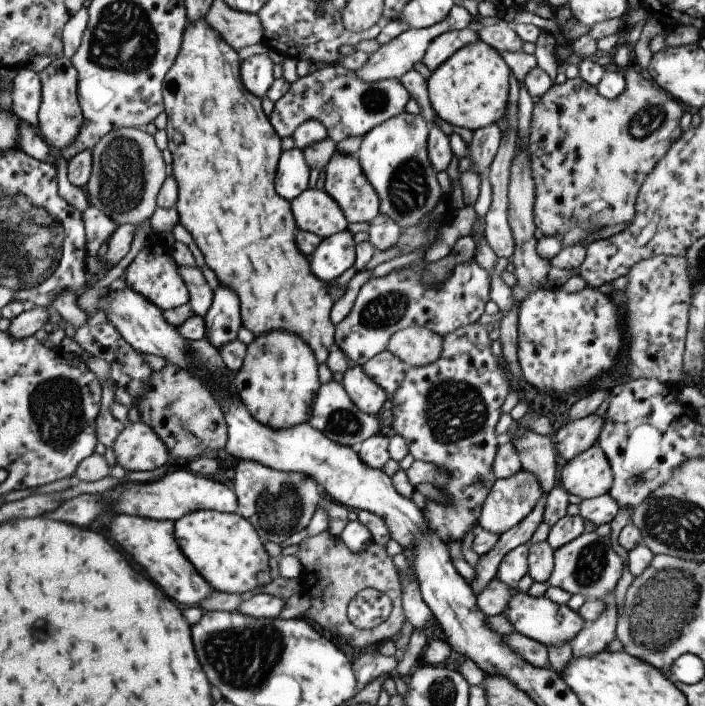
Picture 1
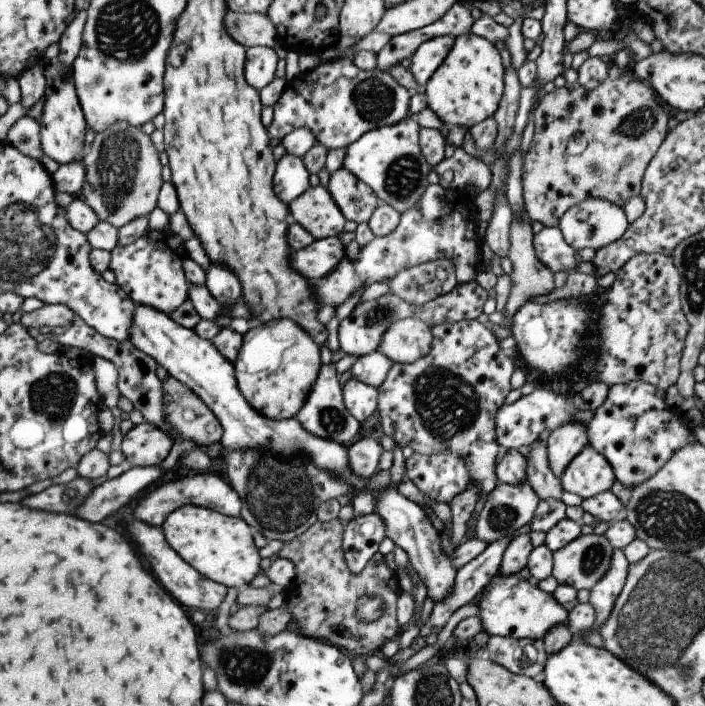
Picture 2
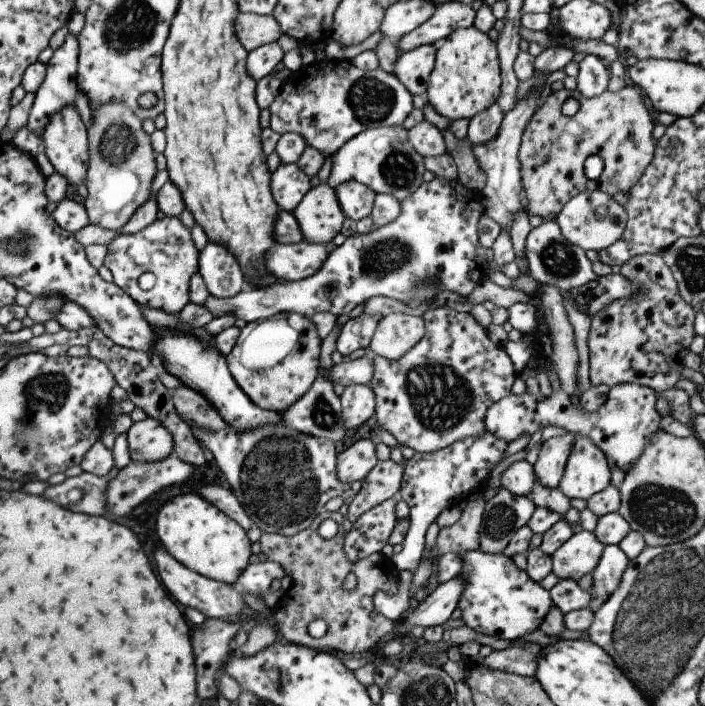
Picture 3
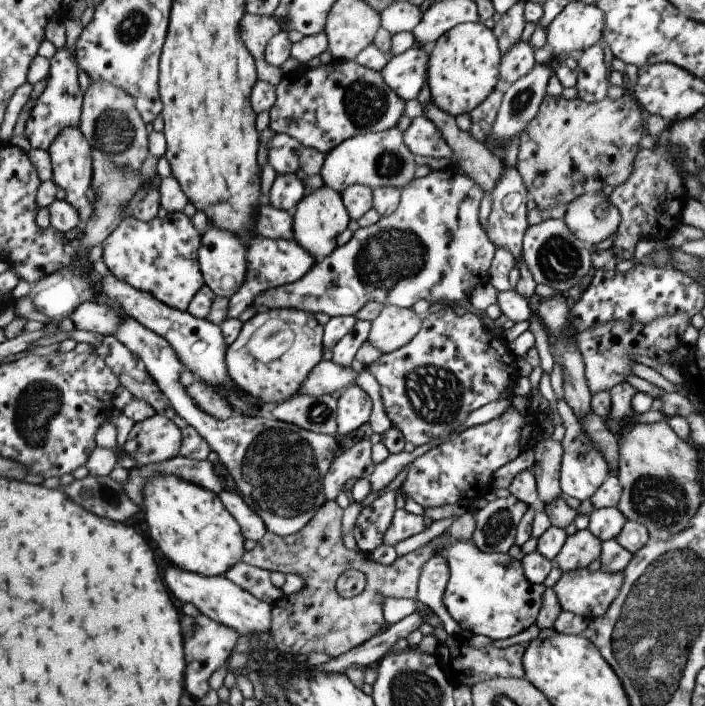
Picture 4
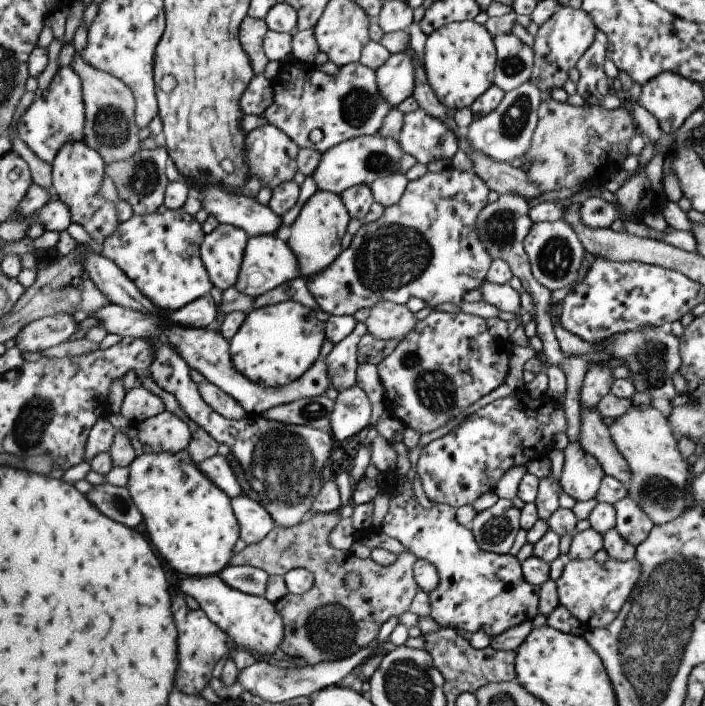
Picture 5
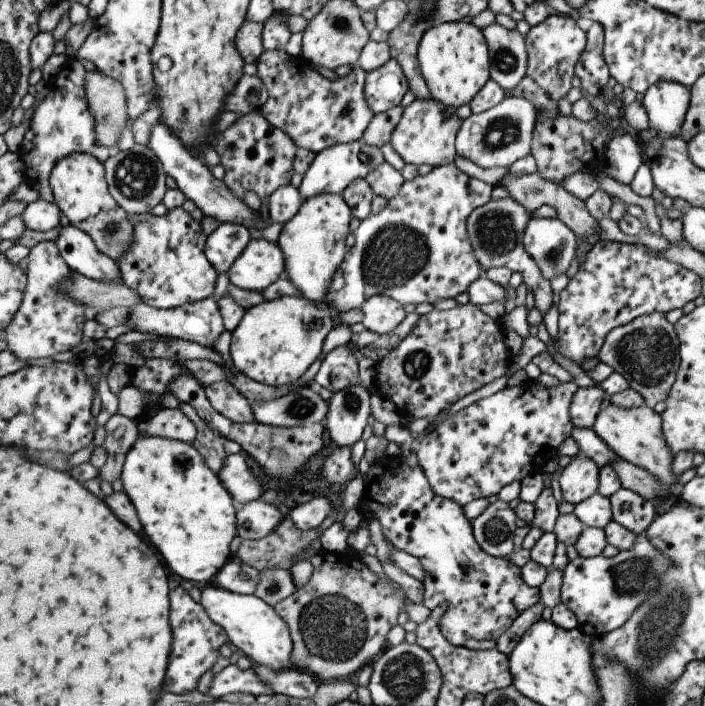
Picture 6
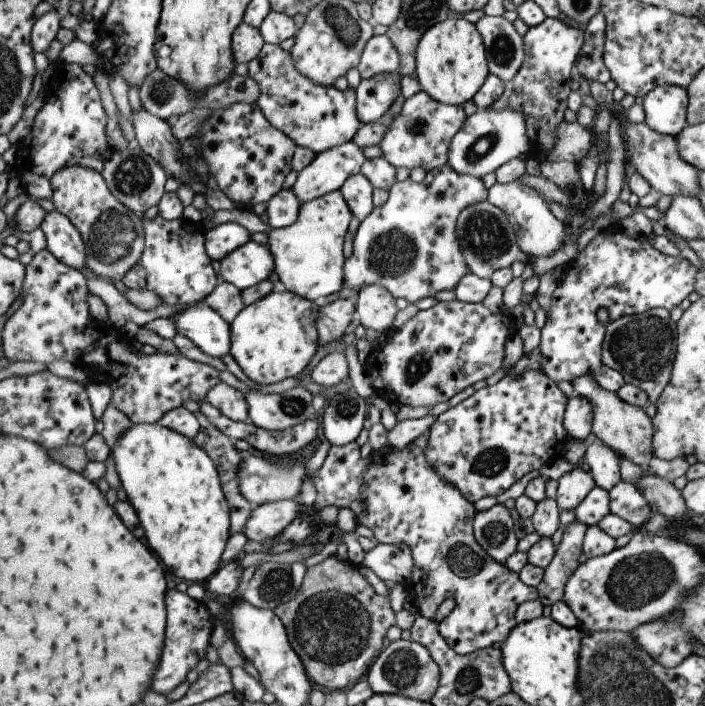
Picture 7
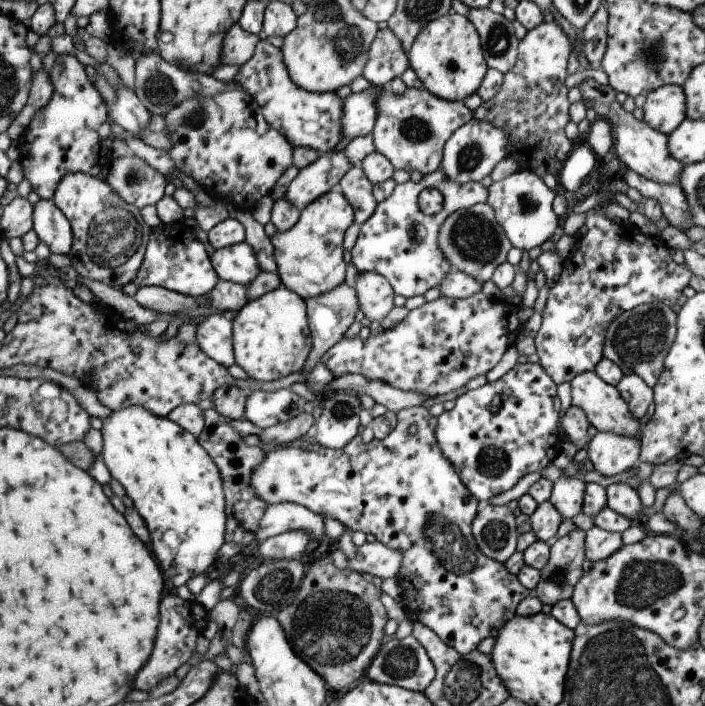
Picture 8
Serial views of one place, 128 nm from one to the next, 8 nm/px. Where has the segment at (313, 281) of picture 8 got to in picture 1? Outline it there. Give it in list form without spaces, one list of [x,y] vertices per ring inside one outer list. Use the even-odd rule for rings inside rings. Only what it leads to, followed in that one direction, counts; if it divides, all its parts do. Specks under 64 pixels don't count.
[[[307,188],[295,197],[294,200],[291,200],[289,204],[296,228],[315,234],[320,240],[346,230],[347,222],[344,215],[323,189],[316,190],[315,188]]]

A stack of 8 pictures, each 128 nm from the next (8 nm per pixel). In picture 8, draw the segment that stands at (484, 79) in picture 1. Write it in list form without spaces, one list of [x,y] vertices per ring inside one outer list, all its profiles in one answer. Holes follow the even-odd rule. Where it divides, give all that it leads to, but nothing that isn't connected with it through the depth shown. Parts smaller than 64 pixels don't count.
[[[446,14],[423,25],[415,36],[408,54],[408,67],[433,96],[453,102],[465,100],[476,92],[487,69],[481,43],[467,17]]]

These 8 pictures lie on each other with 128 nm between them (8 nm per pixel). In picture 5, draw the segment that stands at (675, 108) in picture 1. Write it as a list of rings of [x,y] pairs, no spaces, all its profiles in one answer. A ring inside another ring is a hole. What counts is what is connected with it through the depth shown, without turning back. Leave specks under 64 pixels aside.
[[[547,96],[538,105],[536,114],[536,128],[523,159],[530,161],[526,176],[540,187],[540,194],[562,188],[580,188],[587,178],[604,170],[609,162],[611,166],[622,165],[627,156],[627,142],[636,132],[627,104],[616,110],[587,104],[573,107]]]

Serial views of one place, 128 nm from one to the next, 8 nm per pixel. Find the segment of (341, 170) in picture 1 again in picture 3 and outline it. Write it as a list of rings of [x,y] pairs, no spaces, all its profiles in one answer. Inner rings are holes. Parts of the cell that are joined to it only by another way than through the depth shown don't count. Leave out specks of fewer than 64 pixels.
[[[348,181],[338,185],[334,192],[345,219],[357,223],[371,213],[374,193],[367,186]]]

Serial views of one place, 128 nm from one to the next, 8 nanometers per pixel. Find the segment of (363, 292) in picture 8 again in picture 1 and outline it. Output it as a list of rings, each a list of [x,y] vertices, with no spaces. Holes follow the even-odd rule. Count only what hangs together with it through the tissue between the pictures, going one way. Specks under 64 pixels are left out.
[[[412,325],[397,330],[386,349],[406,367],[419,367],[434,362],[441,353],[441,337],[425,327]]]

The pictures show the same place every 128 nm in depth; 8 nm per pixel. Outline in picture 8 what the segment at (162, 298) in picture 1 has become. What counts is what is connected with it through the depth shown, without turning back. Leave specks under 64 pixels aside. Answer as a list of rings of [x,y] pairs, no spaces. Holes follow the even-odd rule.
[[[183,222],[173,223],[171,226],[160,223],[150,228],[147,238],[143,260],[135,278],[131,280],[137,288],[153,285],[197,298],[207,295],[217,284],[219,278],[211,266],[203,244]]]

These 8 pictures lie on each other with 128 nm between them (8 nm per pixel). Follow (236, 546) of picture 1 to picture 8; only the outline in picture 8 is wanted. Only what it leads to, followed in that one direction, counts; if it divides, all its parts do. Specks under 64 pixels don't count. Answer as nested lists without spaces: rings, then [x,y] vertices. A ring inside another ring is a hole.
[[[127,406],[111,411],[102,420],[100,432],[102,447],[99,457],[107,467],[110,478],[117,480],[123,487],[125,496],[131,499],[132,508],[145,523],[149,532],[149,544],[156,562],[159,562],[163,578],[171,580],[171,584],[178,587],[185,584],[191,576],[205,574],[224,542],[224,496],[218,468],[201,448],[196,437],[166,418],[153,416],[143,406]]]

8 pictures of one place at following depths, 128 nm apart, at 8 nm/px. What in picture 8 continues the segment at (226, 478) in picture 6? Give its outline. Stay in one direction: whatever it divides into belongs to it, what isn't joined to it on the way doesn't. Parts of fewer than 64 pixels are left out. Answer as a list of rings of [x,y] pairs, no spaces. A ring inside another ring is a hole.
[[[409,407],[396,412],[396,423],[393,430],[381,440],[372,439],[365,444],[365,442],[361,442],[359,434],[355,434],[345,446],[338,449],[320,447],[315,451],[313,447],[308,450],[293,448],[293,446],[276,447],[274,450],[264,454],[260,465],[251,470],[249,486],[251,486],[253,494],[255,494],[261,502],[265,502],[265,504],[271,505],[283,502],[300,504],[319,516],[338,520],[342,526],[349,528],[352,532],[361,530],[361,532],[365,534],[373,534],[373,536],[375,536],[375,541],[387,546],[387,548],[401,552],[401,566],[399,566],[399,572],[397,572],[395,579],[397,584],[402,588],[400,603],[407,619],[412,622],[415,620],[421,622],[423,626],[427,626],[429,630],[433,630],[447,646],[450,646],[459,654],[464,655],[475,650],[483,638],[487,638],[487,636],[495,638],[497,632],[501,630],[501,626],[503,626],[509,618],[513,618],[517,604],[519,604],[523,598],[533,596],[534,590],[527,590],[527,588],[521,586],[516,575],[505,570],[504,563],[491,560],[477,548],[471,534],[470,524],[480,505],[482,505],[482,502],[475,500],[475,498],[467,492],[465,486],[461,484],[461,480],[457,478],[455,468],[441,456],[441,452],[439,452],[439,448],[437,448],[437,442],[435,442],[435,426],[436,417],[432,416],[429,411],[427,411],[427,408]],[[413,424],[416,426],[416,430],[413,435],[410,435],[408,427]]]

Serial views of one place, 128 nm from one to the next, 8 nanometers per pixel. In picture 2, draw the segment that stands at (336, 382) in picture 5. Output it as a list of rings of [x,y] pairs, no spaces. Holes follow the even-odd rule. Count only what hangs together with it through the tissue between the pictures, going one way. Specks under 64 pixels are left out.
[[[475,280],[465,285],[456,284],[450,292],[418,306],[409,305],[397,296],[387,292],[376,300],[355,305],[351,314],[339,322],[337,328],[339,349],[345,355],[355,355],[356,357],[376,351],[382,333],[395,319],[415,317],[429,327],[439,325],[444,321],[458,322],[464,319],[475,319],[481,314],[483,304],[487,298],[487,291],[483,290]]]

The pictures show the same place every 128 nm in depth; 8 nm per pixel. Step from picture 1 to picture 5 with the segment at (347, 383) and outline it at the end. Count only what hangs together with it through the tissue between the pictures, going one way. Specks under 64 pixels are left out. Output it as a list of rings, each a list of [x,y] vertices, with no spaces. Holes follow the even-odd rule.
[[[354,385],[339,391],[330,414],[330,436],[344,441],[369,426],[370,415],[371,408],[363,390]]]

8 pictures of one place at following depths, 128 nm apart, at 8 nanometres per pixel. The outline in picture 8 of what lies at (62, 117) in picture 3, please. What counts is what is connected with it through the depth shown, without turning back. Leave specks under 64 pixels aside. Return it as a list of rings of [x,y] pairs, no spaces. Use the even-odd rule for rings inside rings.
[[[79,172],[65,174],[55,186],[50,201],[69,222],[73,240],[66,256],[78,277],[97,280],[113,290],[121,289],[135,278],[150,230],[138,208],[123,202],[102,176]]]

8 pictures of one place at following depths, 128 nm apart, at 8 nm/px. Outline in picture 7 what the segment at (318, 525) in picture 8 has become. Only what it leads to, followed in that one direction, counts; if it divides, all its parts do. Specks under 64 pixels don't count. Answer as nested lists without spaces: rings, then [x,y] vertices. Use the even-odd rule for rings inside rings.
[[[292,499],[265,502],[251,510],[241,533],[255,542],[276,540],[285,526],[302,512],[302,506]]]

